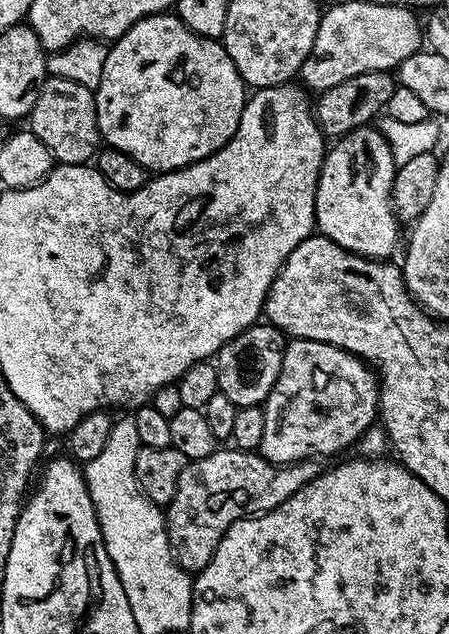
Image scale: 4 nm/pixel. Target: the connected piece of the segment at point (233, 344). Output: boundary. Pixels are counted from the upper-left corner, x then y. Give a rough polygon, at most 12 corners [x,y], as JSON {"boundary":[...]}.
{"boundary":[[258,323],[215,355],[217,388],[260,406],[281,373],[287,338]]}

